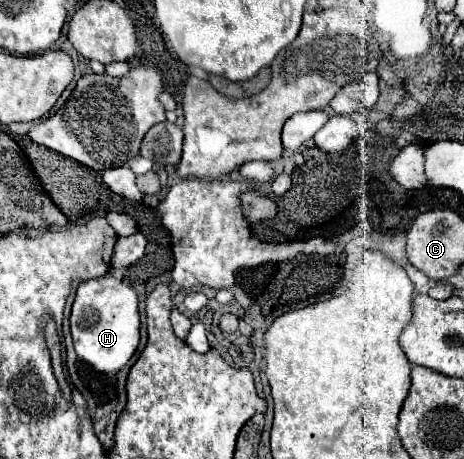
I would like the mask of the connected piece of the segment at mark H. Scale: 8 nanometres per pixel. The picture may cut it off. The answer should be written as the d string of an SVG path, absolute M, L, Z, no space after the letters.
M109 272L79 284L71 310L71 334L77 356L95 370L117 374L139 346L139 326L139 296L133 286L113 278Z

